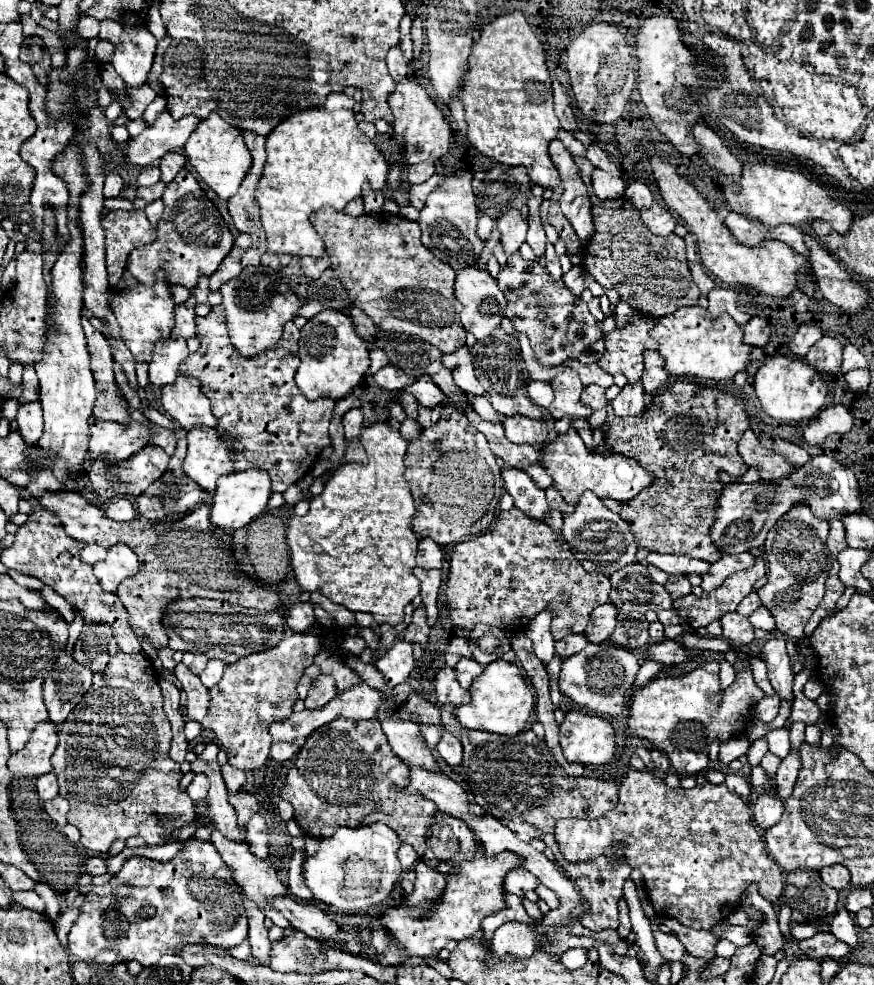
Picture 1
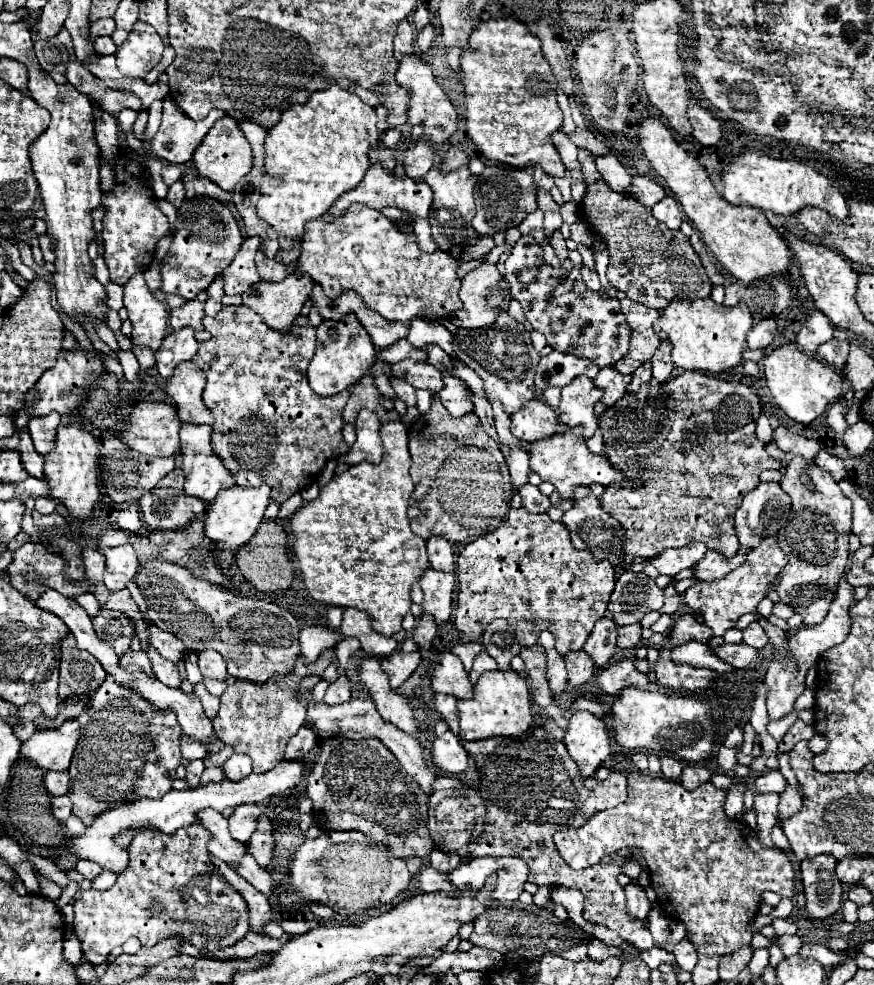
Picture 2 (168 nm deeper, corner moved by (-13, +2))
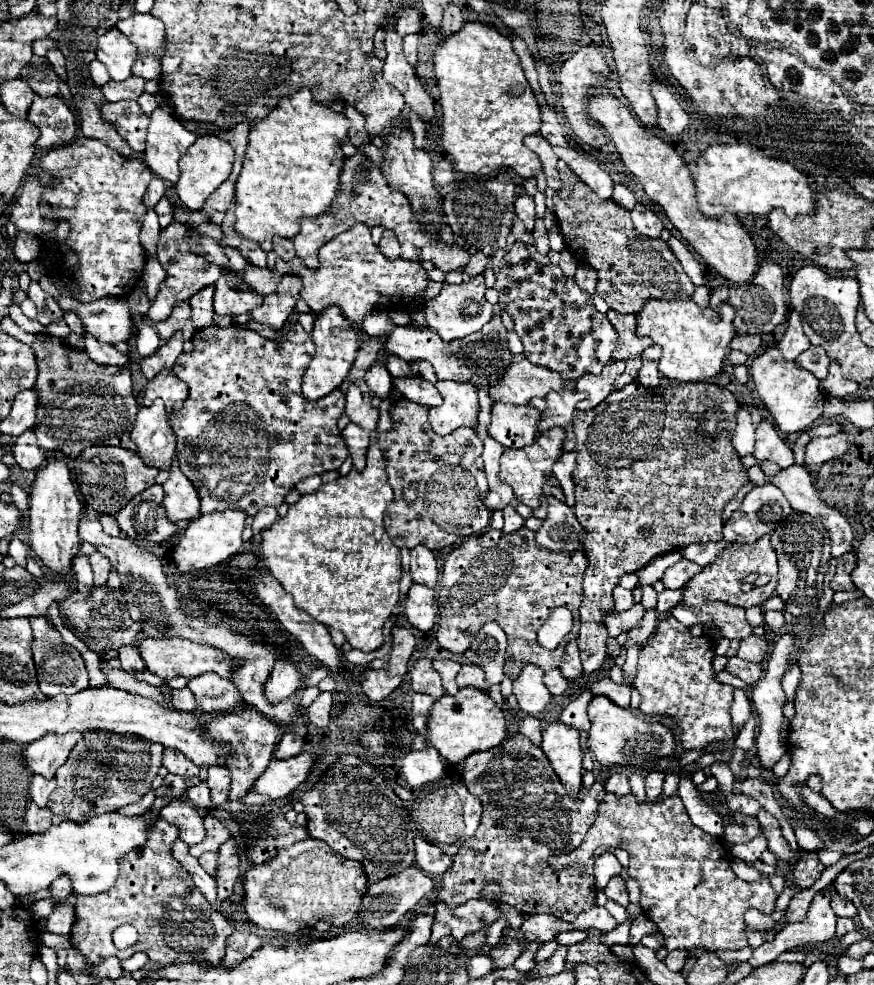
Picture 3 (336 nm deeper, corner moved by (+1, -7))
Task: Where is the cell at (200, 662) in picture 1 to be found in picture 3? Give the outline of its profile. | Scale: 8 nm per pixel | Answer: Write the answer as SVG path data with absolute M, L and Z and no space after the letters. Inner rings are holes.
M216 675L194 677L188 681L188 689L192 689L196 709L202 713L218 715L244 709L244 699L240 691L234 687L234 683L224 681L222 677Z

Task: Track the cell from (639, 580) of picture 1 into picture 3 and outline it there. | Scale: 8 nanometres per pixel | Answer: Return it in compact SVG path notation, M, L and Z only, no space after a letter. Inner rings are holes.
M636 603L632 609L628 609L628 611L624 611L624 613L612 611L612 613L606 617L608 635L610 635L610 637L618 637L620 633L630 631L630 629L640 621L640 617L644 617L644 609L642 609L640 603Z

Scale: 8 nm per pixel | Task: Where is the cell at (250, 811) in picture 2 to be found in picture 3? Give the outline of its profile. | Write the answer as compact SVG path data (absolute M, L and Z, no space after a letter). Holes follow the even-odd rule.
M206 815L204 817L204 827L206 827L206 839L204 839L204 843L198 843L198 845L192 845L190 847L190 853L194 857L200 857L206 851L218 851L218 847L230 835L228 829L226 829L226 825L222 821L218 821L216 817L212 817L212 815Z

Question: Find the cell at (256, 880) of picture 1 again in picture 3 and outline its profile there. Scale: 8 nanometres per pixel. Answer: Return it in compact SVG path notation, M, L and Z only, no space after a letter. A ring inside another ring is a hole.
M172 799L166 807L162 807L160 817L176 825L180 839L184 839L188 845L196 845L204 839L204 819L188 801Z

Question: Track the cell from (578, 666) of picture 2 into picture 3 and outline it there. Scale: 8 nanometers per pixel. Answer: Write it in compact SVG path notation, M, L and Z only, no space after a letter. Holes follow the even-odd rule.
M554 669L554 671L546 671L542 681L544 681L544 685L548 687L548 691L550 691L552 695L562 695L562 693L570 687L570 681L564 679L562 673L560 673L558 669Z

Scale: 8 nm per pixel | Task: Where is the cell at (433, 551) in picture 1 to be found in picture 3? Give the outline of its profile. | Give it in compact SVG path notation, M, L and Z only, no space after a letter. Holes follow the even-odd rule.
M420 545L414 547L410 551L410 573L414 583L426 585L426 587L436 587L438 583L438 567L436 567L436 559L432 555L432 551L428 551L428 547Z

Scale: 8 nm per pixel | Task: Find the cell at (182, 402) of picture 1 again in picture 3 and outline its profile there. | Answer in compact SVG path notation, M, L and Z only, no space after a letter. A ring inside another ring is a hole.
M164 369L158 373L158 377L154 377L146 391L144 391L144 401L142 405L148 407L156 397L160 397L168 409L168 415L172 415L174 403L176 401L184 401L188 397L188 385L184 385L184 381L180 381L170 369Z

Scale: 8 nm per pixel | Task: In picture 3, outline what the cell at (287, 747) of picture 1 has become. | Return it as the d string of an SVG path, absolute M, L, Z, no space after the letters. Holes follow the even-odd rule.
M288 731L288 733L282 735L280 743L276 745L274 755L276 755L278 759L290 759L290 757L302 753L302 747L304 747L302 737L298 737L296 733L290 733L290 731Z

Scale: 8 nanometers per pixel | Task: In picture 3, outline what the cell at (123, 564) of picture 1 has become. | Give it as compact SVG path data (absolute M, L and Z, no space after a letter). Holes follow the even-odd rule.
M96 551L96 553L90 555L90 565L92 565L92 571L94 571L94 585L96 587L106 585L106 579L108 579L108 573L110 573L110 561L102 553Z

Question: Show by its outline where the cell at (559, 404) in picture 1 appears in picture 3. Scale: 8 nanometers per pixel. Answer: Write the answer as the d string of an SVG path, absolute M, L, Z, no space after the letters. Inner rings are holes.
M562 389L562 391L552 391L546 397L546 411L540 414L538 421L538 431L546 432L554 427L562 427L566 431L564 447L562 451L572 451L574 449L574 433L572 433L572 413L576 411L576 403L580 401L580 393Z

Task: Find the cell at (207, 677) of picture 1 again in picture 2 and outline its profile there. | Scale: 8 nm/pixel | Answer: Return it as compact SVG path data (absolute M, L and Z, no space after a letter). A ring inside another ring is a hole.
M204 678L202 682L208 688L208 692L214 694L214 696L220 696L226 690L226 686L228 686L228 680L208 680L208 678Z

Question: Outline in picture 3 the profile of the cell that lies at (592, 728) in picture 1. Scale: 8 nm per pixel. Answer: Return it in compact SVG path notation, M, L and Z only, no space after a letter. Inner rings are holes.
M550 723L542 731L540 747L568 795L576 799L582 787L582 751L578 729L564 723Z

